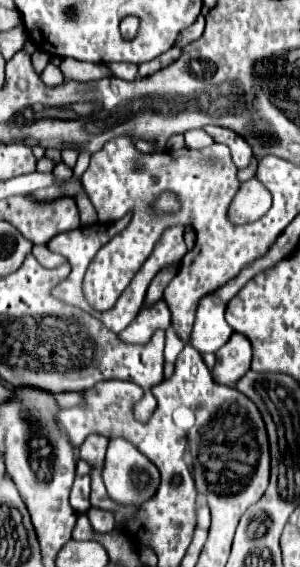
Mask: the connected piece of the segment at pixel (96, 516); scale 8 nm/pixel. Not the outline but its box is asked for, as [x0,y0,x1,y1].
[86,507,114,533]

